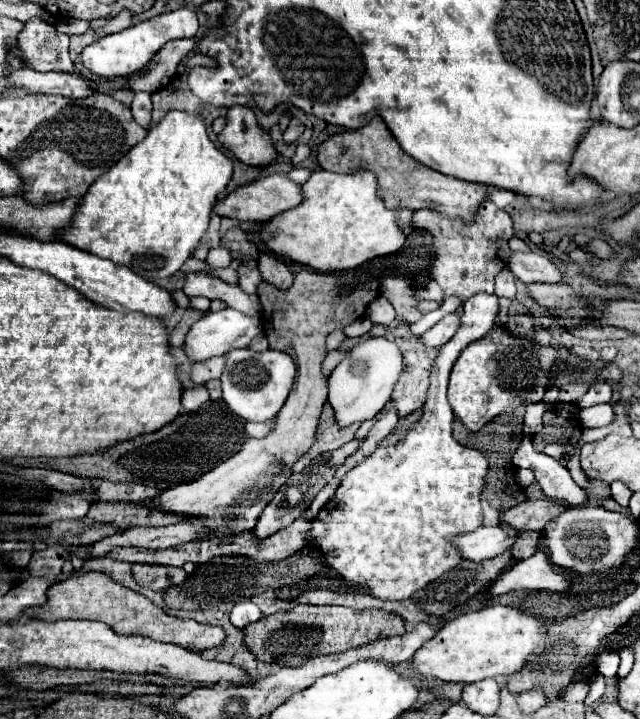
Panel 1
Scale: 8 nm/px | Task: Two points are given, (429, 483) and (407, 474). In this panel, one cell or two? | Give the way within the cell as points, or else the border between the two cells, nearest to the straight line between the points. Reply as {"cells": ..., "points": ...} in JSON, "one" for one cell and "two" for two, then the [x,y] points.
{"cells":"one","points":[[431,479]]}

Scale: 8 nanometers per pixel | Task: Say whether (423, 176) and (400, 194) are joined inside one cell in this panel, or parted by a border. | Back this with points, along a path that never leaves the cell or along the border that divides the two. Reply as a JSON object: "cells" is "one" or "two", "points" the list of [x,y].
{"cells":"one","points":[[410,185]]}

